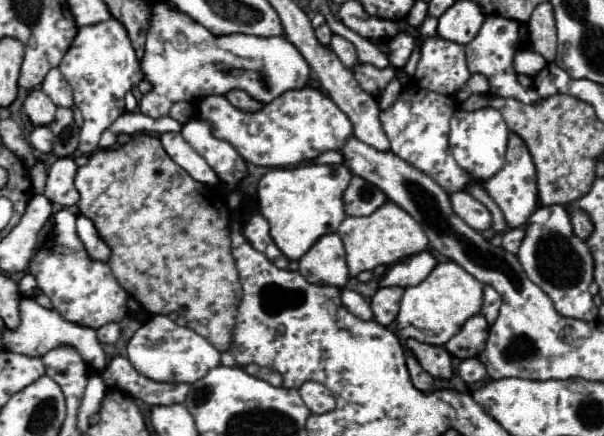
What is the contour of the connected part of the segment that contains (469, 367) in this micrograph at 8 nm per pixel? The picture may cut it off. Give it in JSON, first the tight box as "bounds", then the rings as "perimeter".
{"bounds":[458,357,486,385],"perimeter":[[[472,357],[472,359],[464,359],[464,361],[460,363],[460,367],[458,367],[458,373],[460,373],[460,377],[462,377],[468,385],[486,379],[486,369],[484,369],[484,365],[480,365],[480,361],[474,359],[474,357]]]}

